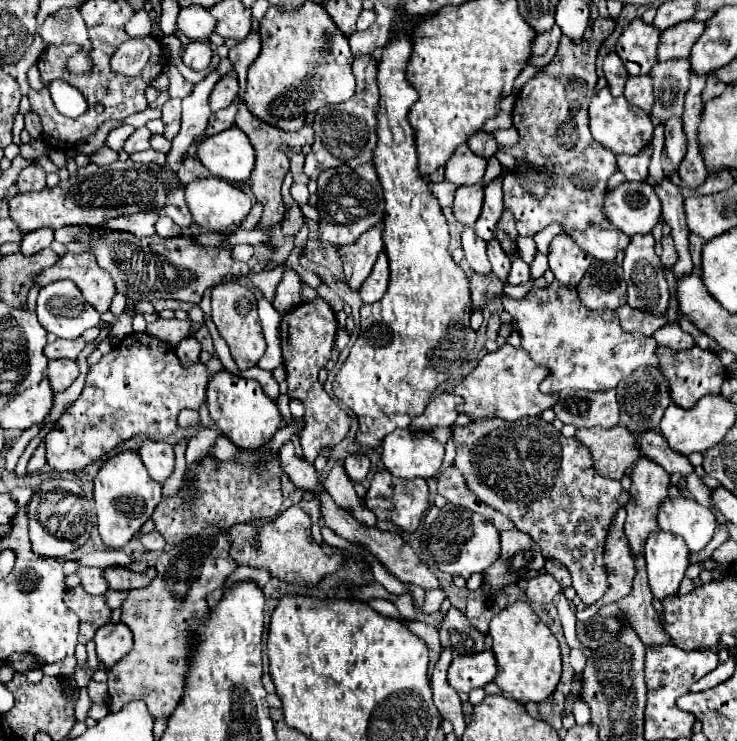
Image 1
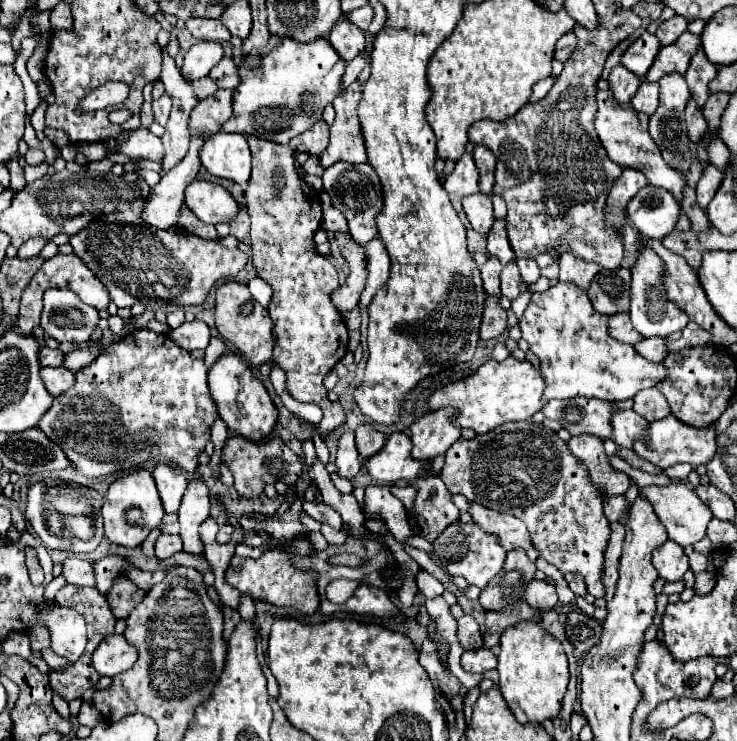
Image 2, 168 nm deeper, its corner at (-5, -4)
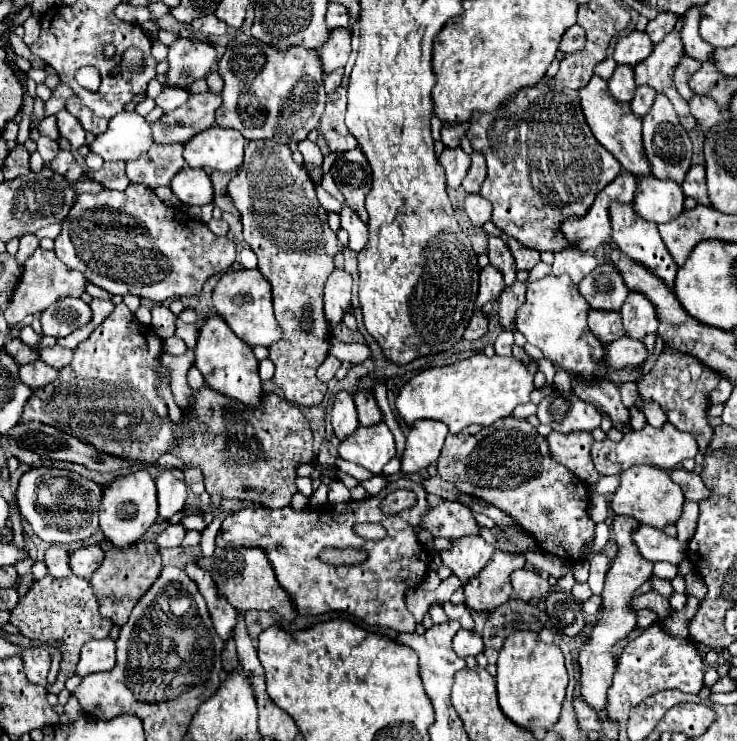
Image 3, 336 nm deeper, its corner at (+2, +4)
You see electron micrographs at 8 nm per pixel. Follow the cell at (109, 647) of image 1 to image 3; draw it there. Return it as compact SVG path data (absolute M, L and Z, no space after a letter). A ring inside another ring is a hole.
M111 638L105 640L91 640L81 648L81 658L77 662L77 676L87 676L95 672L103 672L113 668L115 664L115 642Z

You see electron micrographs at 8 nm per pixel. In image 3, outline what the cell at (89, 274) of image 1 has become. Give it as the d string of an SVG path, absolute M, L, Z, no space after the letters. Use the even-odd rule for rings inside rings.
M37 248L35 254L25 262L23 266L23 278L21 278L21 284L17 286L13 298L11 298L11 304L9 308L3 312L5 314L5 320L11 324L11 326L17 326L25 316L29 314L41 314L45 308L49 308L51 304L55 304L59 298L65 298L65 296L73 296L73 298L79 298L83 292L85 292L85 276L77 270L71 270L67 268L57 256L55 252L51 250L43 250L43 248Z

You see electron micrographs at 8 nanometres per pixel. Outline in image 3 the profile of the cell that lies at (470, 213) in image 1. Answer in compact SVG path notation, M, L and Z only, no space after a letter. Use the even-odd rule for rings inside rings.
M469 194L467 198L465 198L465 212L467 212L467 216L469 216L469 220L475 224L475 226L483 226L485 222L489 222L491 220L491 204L489 204L489 200L485 200L485 198L481 198L479 194Z

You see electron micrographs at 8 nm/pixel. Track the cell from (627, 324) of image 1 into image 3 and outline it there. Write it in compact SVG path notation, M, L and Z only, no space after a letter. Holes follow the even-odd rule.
M589 310L587 322L591 332L603 342L609 344L623 336L621 332L621 316L619 312L601 312L601 310Z

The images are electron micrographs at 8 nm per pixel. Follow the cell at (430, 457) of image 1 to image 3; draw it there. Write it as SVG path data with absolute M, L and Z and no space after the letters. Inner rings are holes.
M385 422L359 426L351 436L341 440L337 456L367 468L373 476L383 472L383 466L395 456L395 442Z

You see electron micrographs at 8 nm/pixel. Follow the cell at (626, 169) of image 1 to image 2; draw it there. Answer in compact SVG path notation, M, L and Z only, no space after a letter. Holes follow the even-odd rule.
M624 168L624 172L612 184L612 192L608 196L608 212L606 212L608 224L616 224L620 228L620 224L624 220L624 204L628 204L628 200L646 184L648 184L648 180L642 172Z

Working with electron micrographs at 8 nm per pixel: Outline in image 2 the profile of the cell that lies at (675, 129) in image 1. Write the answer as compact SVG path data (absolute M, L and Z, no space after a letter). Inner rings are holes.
M690 100L688 108L686 108L686 126L688 126L688 140L698 144L702 134L704 134L704 130L706 130L706 120L704 120L704 116L698 110L694 100Z

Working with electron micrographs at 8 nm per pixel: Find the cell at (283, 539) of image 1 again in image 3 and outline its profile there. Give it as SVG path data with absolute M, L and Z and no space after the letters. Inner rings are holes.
M217 548L211 558L201 558L199 566L207 570L217 584L219 594L233 604L237 610L263 610L263 612L277 612L285 620L293 620L297 612L293 610L291 598L287 592L281 590L275 572L267 560L267 556L257 548Z

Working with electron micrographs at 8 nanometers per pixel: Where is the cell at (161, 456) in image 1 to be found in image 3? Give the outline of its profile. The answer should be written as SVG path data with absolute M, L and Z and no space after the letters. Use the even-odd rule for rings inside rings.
M163 472L161 476L157 476L155 484L157 484L157 496L159 496L159 516L163 520L169 520L185 506L187 486L171 472Z

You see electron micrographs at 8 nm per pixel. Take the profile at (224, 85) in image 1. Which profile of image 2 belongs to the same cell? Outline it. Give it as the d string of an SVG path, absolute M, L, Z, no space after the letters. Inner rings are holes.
M218 90L216 94L200 100L190 116L190 132L220 132L222 124L232 116L234 90Z

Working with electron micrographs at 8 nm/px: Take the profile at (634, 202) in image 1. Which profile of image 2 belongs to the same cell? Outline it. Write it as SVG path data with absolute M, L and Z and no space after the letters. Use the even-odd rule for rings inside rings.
M648 184L628 202L626 214L640 236L660 240L674 230L680 206L670 192Z

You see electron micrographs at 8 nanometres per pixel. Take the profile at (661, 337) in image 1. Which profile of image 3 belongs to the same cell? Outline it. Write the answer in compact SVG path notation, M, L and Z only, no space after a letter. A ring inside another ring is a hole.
M619 338L605 348L603 364L607 368L623 368L629 364L643 364L647 358L647 350L641 340L629 340L629 338Z

